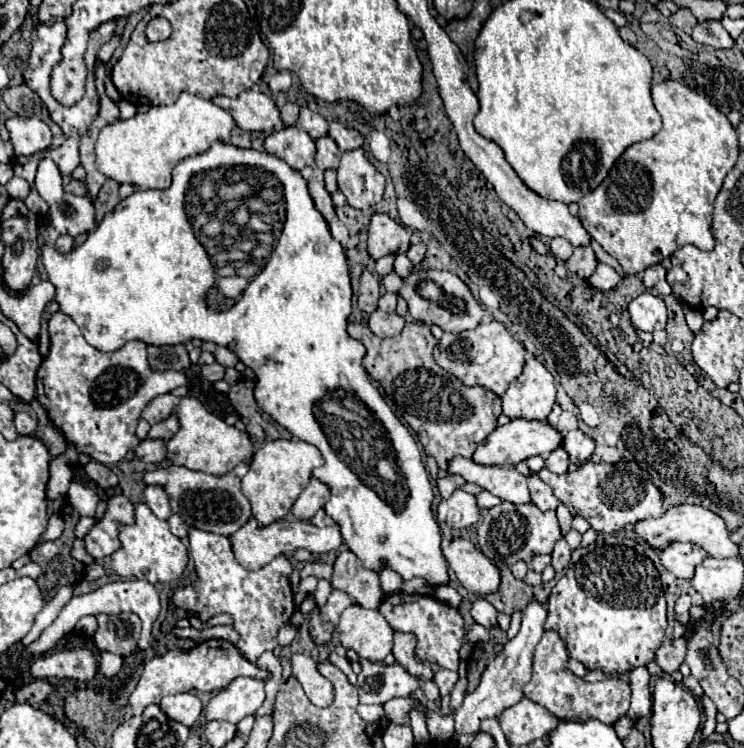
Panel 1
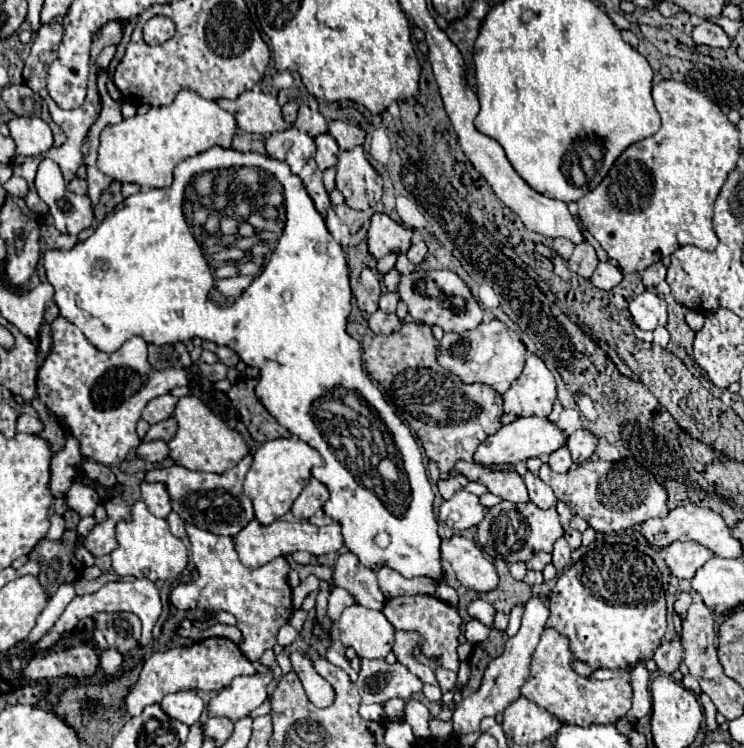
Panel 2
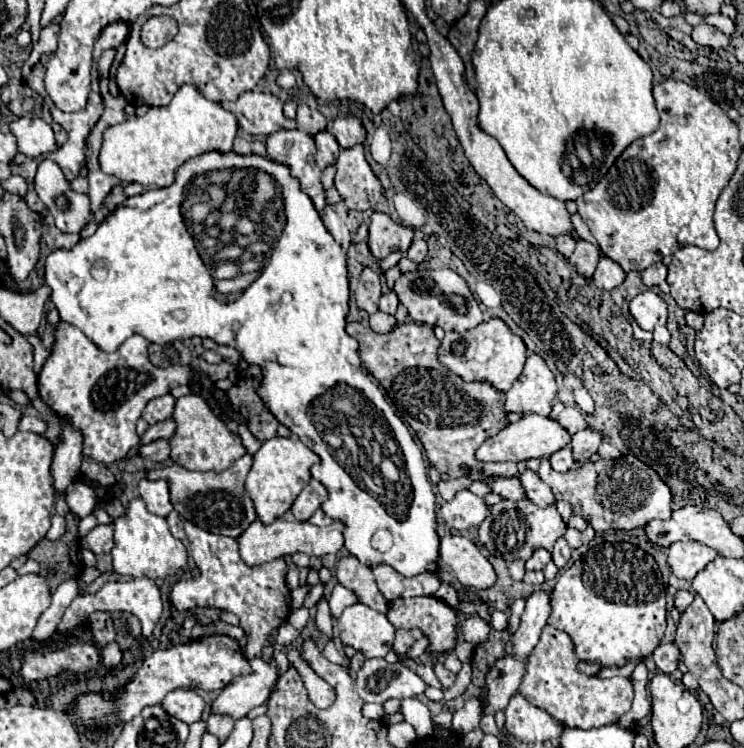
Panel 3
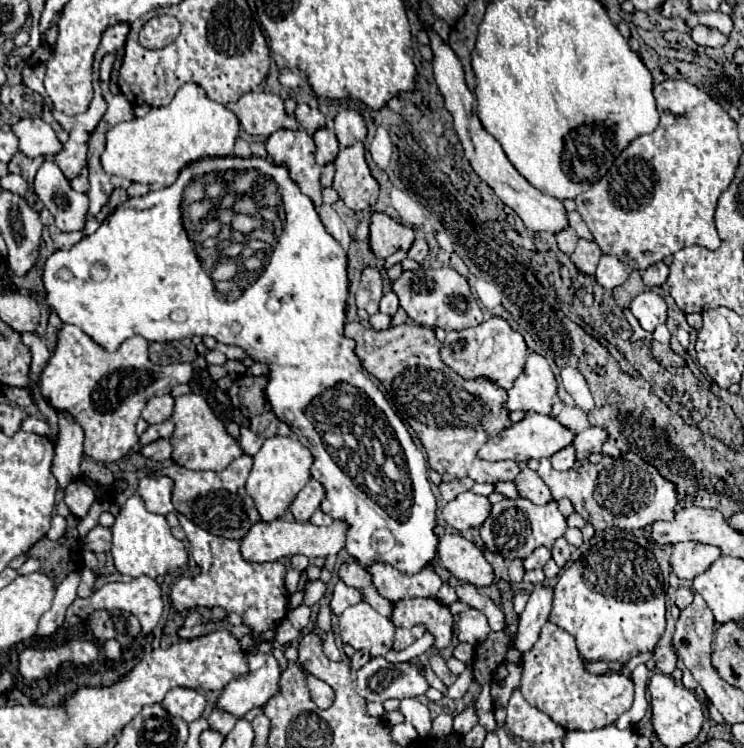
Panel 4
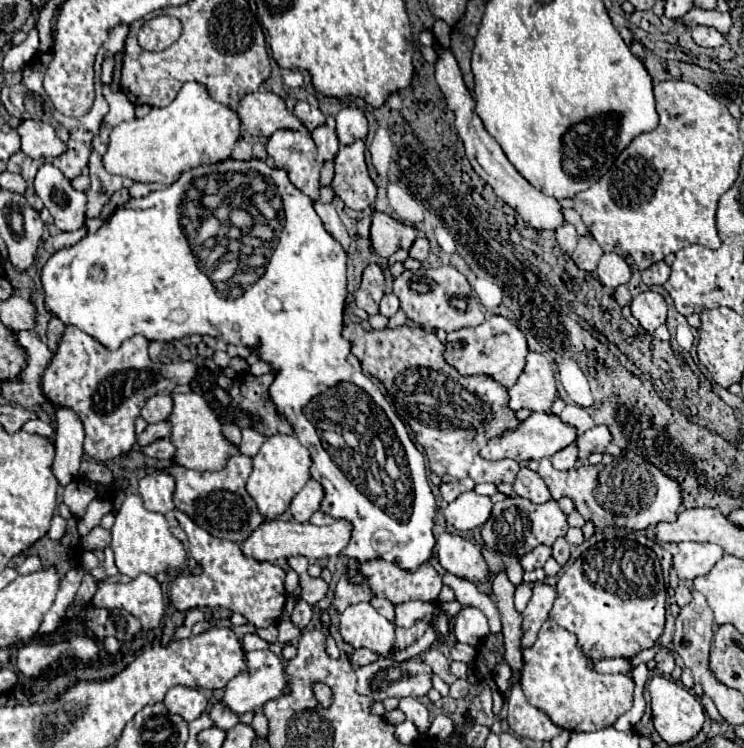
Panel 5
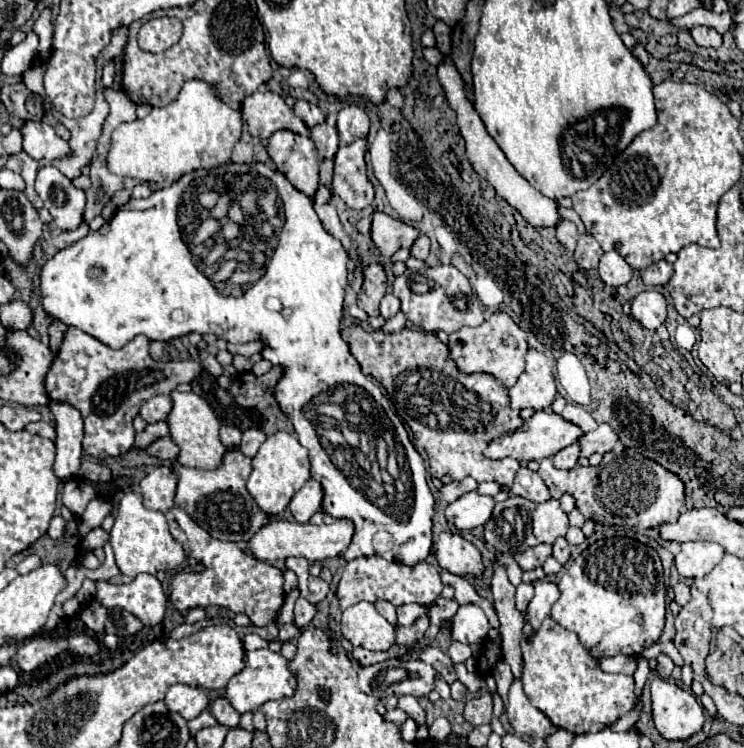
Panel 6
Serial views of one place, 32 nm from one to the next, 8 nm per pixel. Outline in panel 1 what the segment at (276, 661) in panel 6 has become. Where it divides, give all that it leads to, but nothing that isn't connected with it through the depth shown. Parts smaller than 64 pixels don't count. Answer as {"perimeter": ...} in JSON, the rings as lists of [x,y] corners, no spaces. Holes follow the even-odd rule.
{"perimeter":[[[236,678],[222,688],[206,706],[206,720],[228,720],[240,722],[244,716],[254,714],[264,702],[266,680],[258,678]]]}

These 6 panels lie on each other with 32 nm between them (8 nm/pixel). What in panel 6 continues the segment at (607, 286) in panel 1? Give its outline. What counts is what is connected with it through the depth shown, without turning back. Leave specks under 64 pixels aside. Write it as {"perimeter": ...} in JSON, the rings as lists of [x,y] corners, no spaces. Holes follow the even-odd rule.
{"perimeter":[[[606,252],[600,258],[598,272],[600,272],[600,278],[610,286],[628,284],[632,278],[632,268],[628,266],[628,262],[618,252]]]}

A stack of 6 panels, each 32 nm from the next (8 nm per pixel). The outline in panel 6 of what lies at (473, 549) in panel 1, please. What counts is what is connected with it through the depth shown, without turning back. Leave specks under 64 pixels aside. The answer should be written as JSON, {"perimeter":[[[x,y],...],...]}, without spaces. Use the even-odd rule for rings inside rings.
{"perimeter":[[[442,532],[434,542],[438,564],[458,576],[480,576],[482,558],[478,548],[460,534]]]}

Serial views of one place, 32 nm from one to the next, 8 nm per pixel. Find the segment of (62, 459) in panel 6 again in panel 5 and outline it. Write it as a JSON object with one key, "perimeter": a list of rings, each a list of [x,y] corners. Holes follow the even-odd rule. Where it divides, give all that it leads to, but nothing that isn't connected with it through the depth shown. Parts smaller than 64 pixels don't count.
{"perimeter":[[[54,406],[56,414],[56,460],[54,460],[54,476],[62,486],[72,482],[78,476],[82,462],[82,440],[84,428],[80,416],[66,406]]]}

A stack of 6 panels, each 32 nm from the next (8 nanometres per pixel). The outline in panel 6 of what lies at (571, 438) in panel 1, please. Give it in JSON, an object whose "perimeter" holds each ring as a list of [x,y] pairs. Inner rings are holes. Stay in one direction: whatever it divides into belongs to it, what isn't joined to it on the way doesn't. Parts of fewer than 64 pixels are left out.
{"perimeter":[[[600,424],[598,430],[592,430],[588,434],[584,434],[580,440],[578,440],[580,448],[582,448],[582,456],[590,456],[594,452],[598,454],[606,454],[610,452],[616,444],[618,444],[618,434],[612,430],[610,424]]]}

